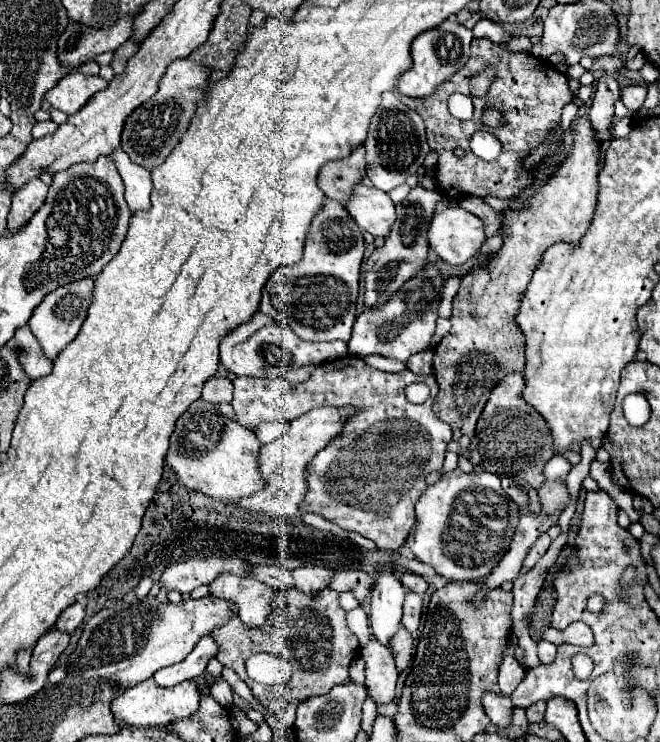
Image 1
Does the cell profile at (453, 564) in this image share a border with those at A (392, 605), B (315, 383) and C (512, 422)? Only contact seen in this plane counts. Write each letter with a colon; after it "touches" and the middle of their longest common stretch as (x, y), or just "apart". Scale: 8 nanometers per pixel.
A: apart
B: touches (415, 514)
C: touches (492, 472)

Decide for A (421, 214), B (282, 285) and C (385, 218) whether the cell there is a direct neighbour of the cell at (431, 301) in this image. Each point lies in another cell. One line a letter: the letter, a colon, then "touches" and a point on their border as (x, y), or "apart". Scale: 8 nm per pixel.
A: touches (399, 288)
B: touches (351, 329)
C: apart

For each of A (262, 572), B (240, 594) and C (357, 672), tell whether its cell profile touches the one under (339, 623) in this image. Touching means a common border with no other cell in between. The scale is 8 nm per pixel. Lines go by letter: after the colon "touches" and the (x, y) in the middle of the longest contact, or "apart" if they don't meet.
A: touches (285, 589)
B: touches (267, 616)
C: touches (348, 667)

